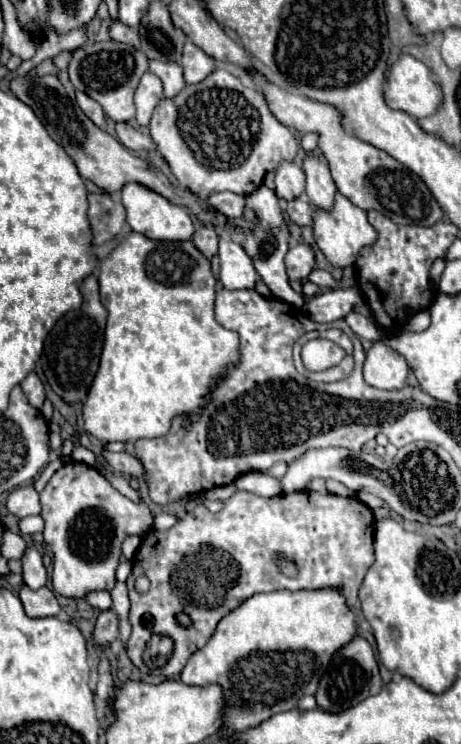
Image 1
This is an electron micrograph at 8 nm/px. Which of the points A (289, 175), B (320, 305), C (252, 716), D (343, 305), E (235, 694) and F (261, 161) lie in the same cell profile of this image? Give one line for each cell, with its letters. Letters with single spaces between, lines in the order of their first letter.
A
B D
C E
F

